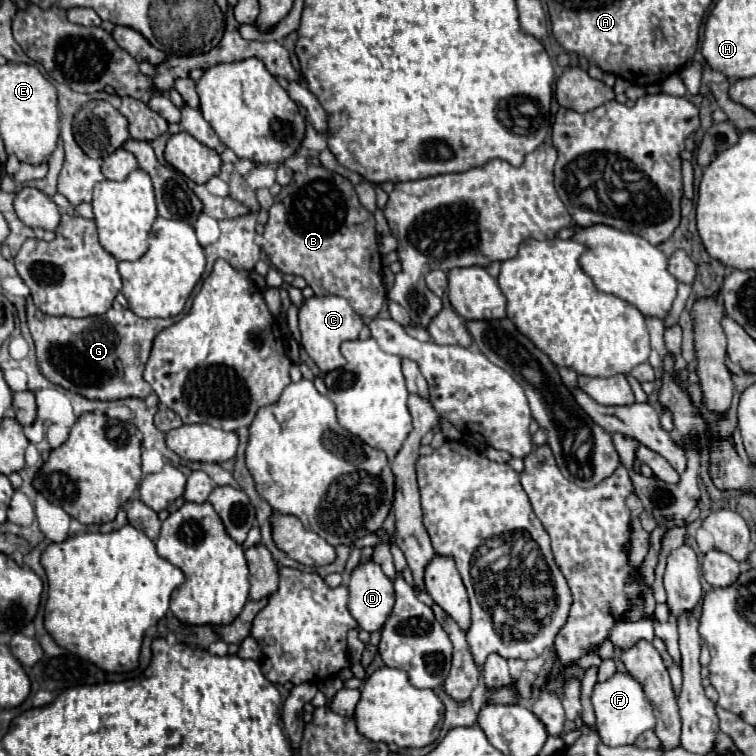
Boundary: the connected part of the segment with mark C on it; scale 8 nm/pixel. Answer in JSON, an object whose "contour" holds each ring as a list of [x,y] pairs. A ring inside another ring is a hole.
{"contour":[[[313,296],[305,300],[305,304],[299,310],[299,330],[301,330],[301,346],[307,352],[307,356],[319,366],[321,372],[331,372],[335,368],[345,366],[345,358],[339,350],[341,342],[355,340],[363,328],[361,316],[351,308],[351,304],[345,298],[339,296]]]}

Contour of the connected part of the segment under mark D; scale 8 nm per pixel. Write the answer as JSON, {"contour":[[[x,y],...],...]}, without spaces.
{"contour":[[[367,562],[357,566],[349,580],[349,612],[357,620],[359,628],[367,632],[379,632],[393,612],[395,590],[393,582],[383,574],[381,566]]]}

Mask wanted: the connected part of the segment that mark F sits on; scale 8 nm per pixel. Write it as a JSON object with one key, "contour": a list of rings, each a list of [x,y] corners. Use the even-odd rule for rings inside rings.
{"contour":[[[617,672],[611,680],[595,684],[591,702],[595,708],[595,716],[597,716],[595,728],[601,734],[601,742],[605,746],[633,744],[639,734],[643,734],[649,728],[655,728],[655,716],[653,716],[651,704],[647,702],[641,684],[635,682],[629,674]]]}

